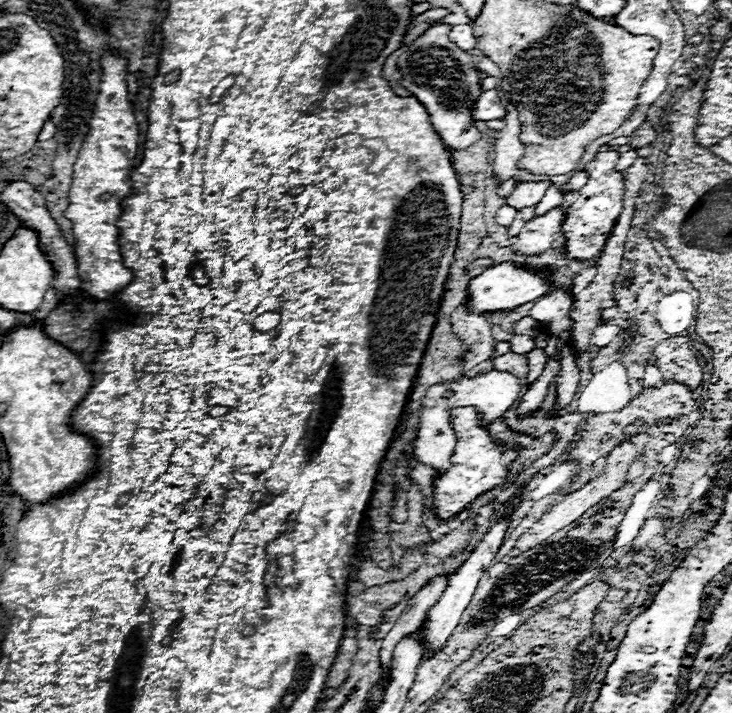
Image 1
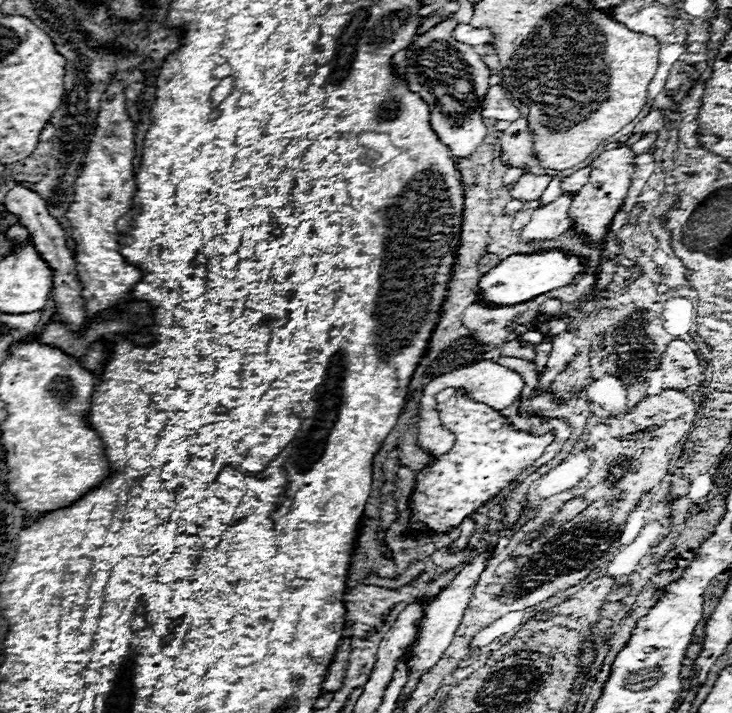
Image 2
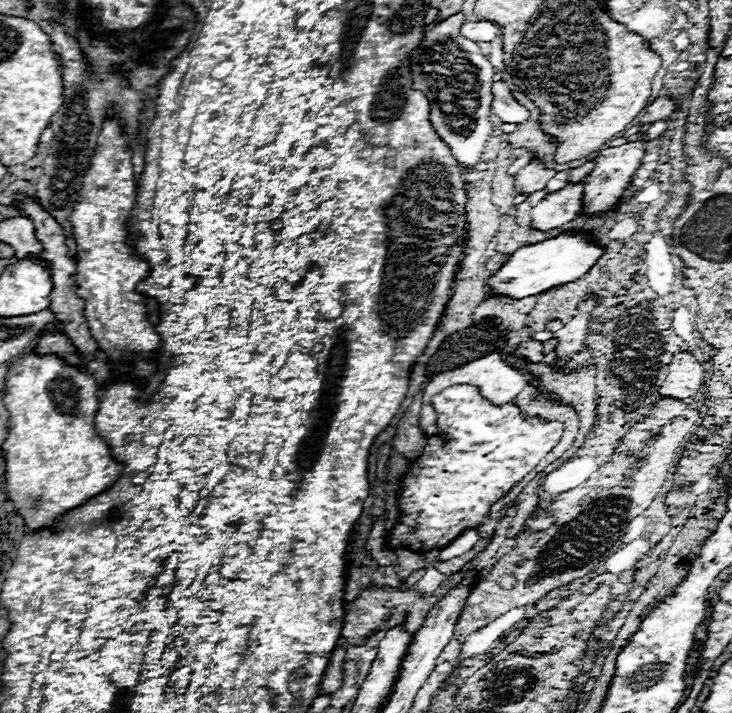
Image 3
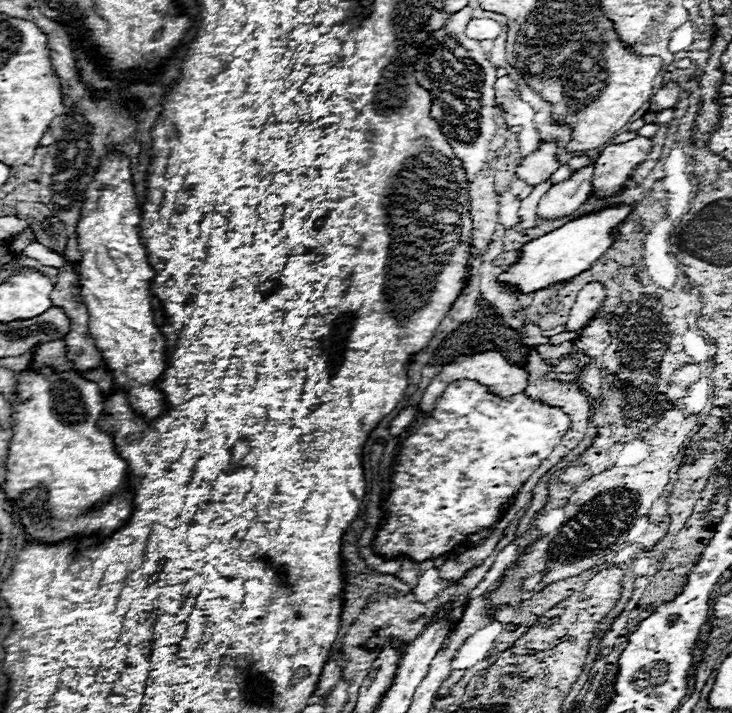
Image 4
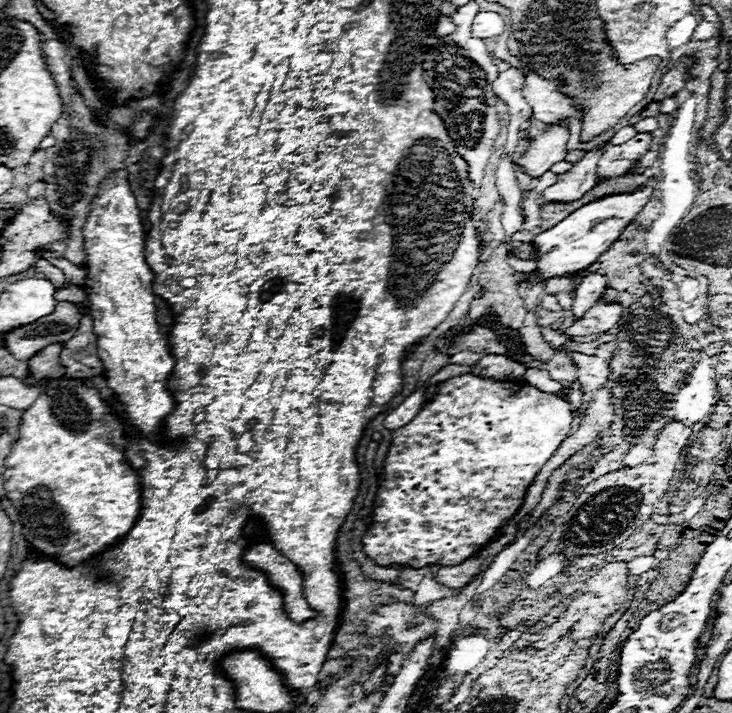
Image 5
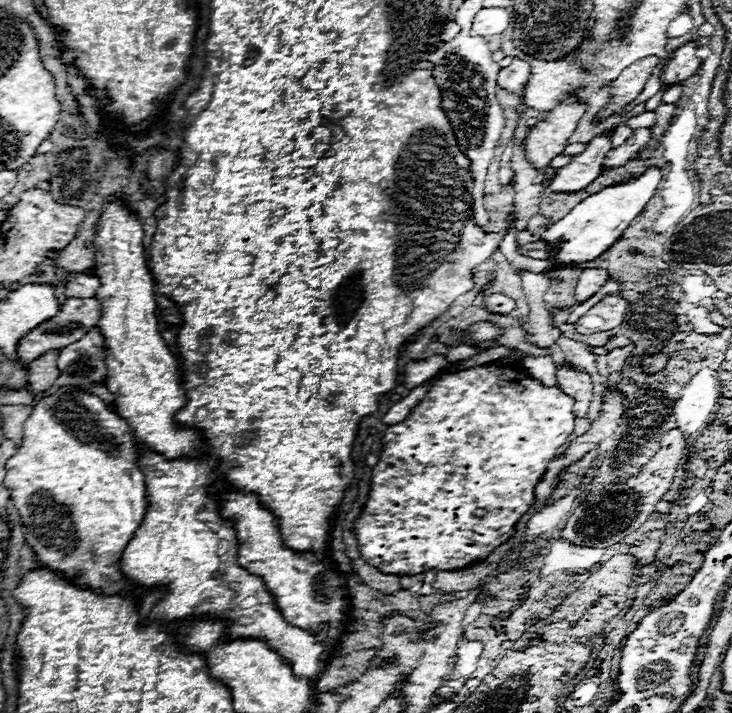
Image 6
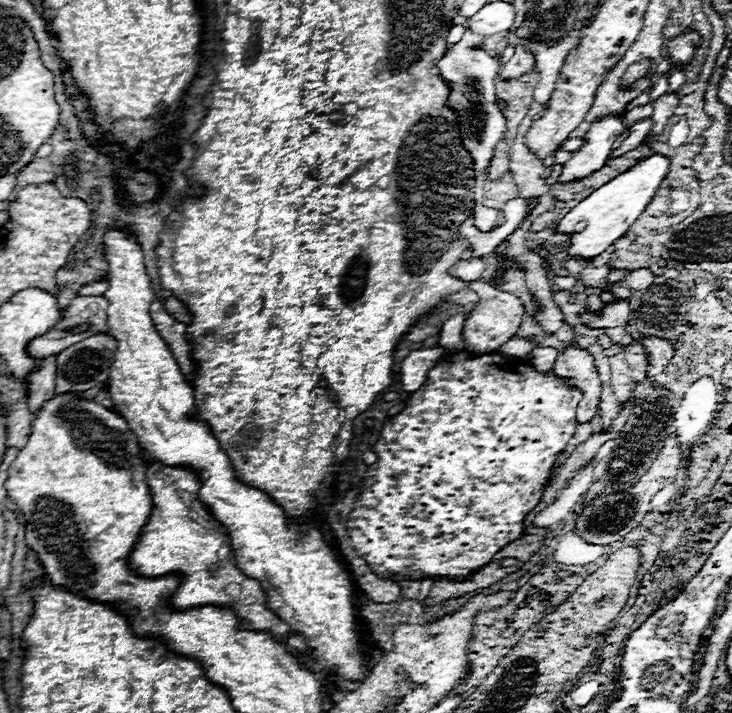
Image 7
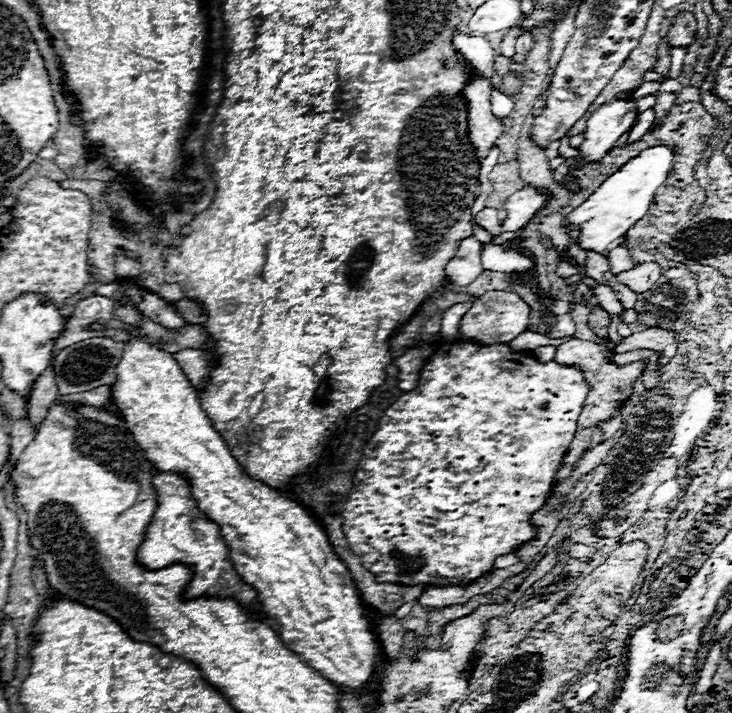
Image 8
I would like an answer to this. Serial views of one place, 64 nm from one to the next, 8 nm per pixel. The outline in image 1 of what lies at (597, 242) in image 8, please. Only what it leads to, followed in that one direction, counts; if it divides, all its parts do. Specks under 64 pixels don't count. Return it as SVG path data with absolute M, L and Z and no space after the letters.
M502 262L496 264L492 268L488 268L486 272L482 272L480 276L476 276L470 282L470 300L468 300L468 308L472 312L496 312L496 310L512 310L516 306L522 306L526 302L532 302L544 294L548 294L548 290L552 288L552 284L546 282L546 278L550 276L550 270L534 270L534 268L526 268L520 266L516 262Z

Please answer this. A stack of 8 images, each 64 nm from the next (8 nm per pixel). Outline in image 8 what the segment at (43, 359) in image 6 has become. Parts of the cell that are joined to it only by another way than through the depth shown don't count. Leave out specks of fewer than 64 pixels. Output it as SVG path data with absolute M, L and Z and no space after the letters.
M50 366L38 378L38 384L34 384L34 392L30 394L30 400L28 400L28 420L32 424L32 430L36 430L44 422L56 398L58 398L58 386L54 380L54 368Z

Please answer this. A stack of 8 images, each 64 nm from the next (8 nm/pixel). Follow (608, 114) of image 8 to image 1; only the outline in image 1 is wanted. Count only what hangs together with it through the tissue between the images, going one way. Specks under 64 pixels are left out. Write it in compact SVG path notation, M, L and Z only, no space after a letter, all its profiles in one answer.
M556 206L544 216L534 216L514 238L514 250L522 250L526 254L538 254L542 250L548 250L558 236L564 236L564 220L564 206Z

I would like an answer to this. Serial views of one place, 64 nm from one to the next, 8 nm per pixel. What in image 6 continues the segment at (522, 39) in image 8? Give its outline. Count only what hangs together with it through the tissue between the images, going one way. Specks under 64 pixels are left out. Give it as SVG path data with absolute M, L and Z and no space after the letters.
M514 58L510 66L502 68L500 70L500 76L498 76L498 84L506 90L522 90L524 84L528 82L530 78L530 64L526 60L520 60L520 58Z

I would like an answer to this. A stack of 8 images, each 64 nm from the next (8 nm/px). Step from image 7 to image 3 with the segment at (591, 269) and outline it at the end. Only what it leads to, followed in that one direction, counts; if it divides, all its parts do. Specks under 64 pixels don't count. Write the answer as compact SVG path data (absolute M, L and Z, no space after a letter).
M584 296L584 300L578 304L572 320L568 324L564 324L564 328L560 328L554 336L560 338L560 344L556 346L558 350L558 362L570 360L576 352L580 352L584 340L586 340L586 330L588 330L588 322L592 318L592 310L598 306L598 298L596 296Z

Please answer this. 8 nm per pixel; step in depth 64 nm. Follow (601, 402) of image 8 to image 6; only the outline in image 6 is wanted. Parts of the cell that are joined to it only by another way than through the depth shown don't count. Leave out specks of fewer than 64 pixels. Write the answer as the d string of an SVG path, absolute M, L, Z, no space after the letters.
M564 366L556 372L556 380L562 388L562 392L576 398L574 404L574 416L584 418L592 400L592 378L586 372L576 372L572 366Z

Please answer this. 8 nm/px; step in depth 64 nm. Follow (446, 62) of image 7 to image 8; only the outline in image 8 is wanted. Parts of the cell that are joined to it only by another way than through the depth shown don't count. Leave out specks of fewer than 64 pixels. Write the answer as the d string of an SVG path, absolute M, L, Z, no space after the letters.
M476 72L472 82L464 88L462 96L470 100L470 108L468 108L470 140L476 148L478 160L484 160L488 150L502 134L504 124L490 112L490 88L488 88L488 80L480 72Z

